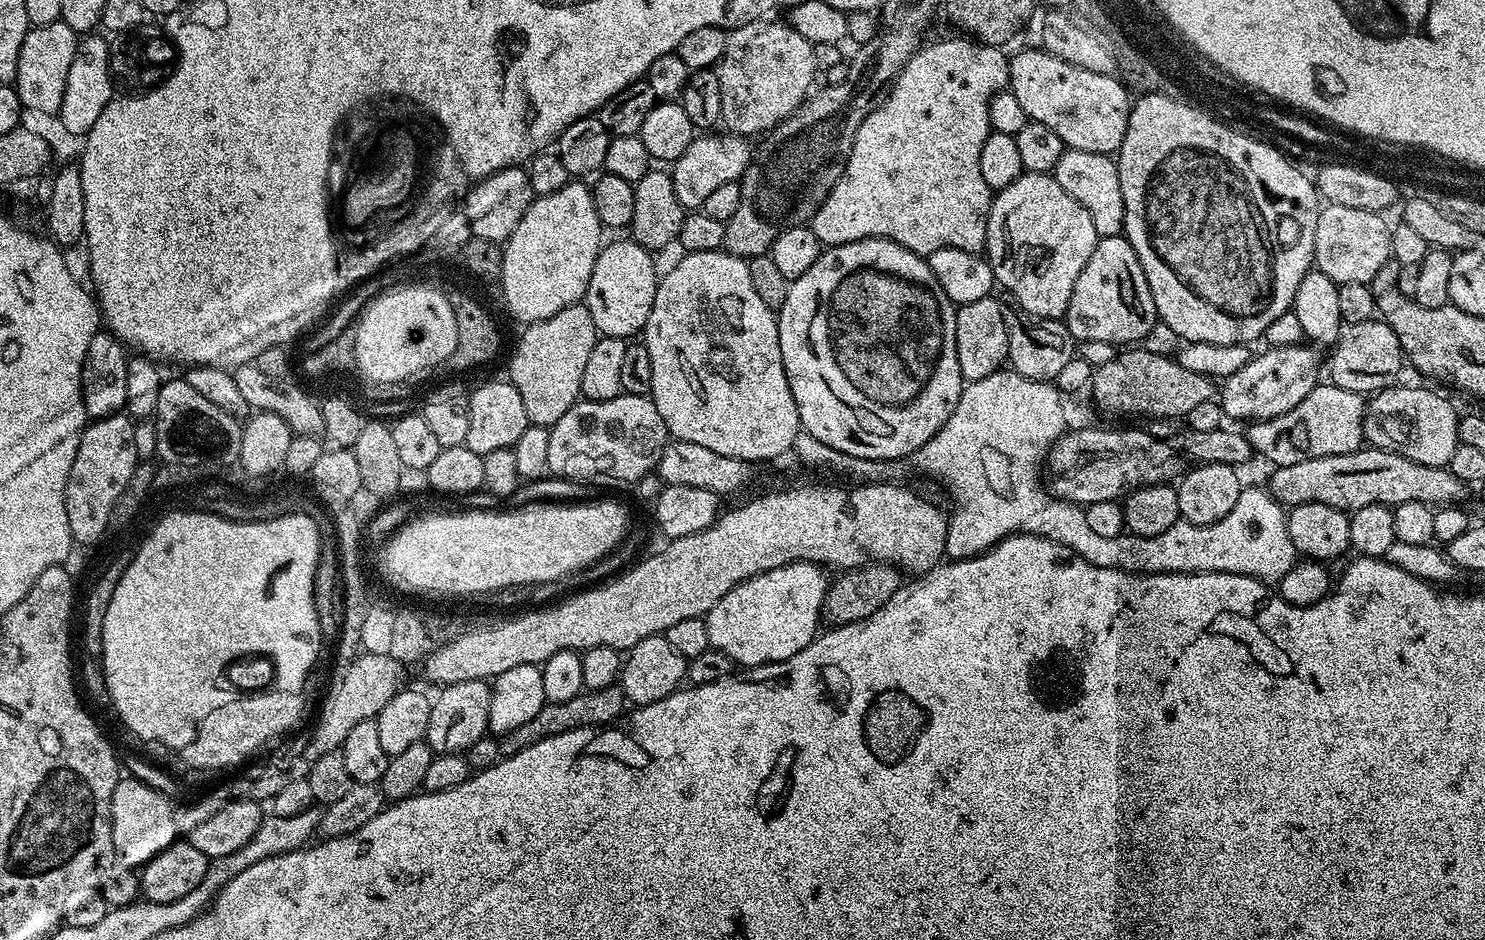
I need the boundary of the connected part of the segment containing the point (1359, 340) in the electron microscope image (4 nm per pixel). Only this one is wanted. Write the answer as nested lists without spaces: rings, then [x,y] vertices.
[[[1383,318],[1347,325],[1336,339],[1331,352],[1332,361],[1326,364],[1327,371],[1328,368],[1332,371],[1330,383],[1351,392],[1375,394],[1384,388],[1393,387],[1399,381],[1396,379],[1400,371],[1406,368],[1406,357],[1398,342],[1398,334],[1390,330]]]

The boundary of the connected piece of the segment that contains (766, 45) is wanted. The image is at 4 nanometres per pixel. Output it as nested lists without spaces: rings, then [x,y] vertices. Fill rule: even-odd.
[[[765,18],[755,20],[731,29],[726,38],[726,50],[718,65],[722,82],[722,114],[723,127],[729,133],[745,138],[763,137],[780,124],[787,116],[792,115],[813,91],[812,79],[818,76],[815,47],[807,41],[798,30],[787,23]]]

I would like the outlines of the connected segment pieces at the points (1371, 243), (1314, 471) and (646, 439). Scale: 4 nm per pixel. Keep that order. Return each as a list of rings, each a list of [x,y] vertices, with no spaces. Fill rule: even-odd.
[[[1325,203],[1318,214],[1318,230],[1314,230],[1312,258],[1315,271],[1326,274],[1326,278],[1330,278],[1338,286],[1350,282],[1371,285],[1374,274],[1378,274],[1378,270],[1382,270],[1382,266],[1386,266],[1386,262],[1392,259],[1392,228],[1384,219],[1378,212],[1353,210],[1351,206]]]
[[[1361,446],[1357,452],[1350,454],[1334,454],[1333,456],[1315,456],[1302,462],[1294,462],[1290,466],[1276,466],[1271,469],[1272,477],[1269,478],[1267,487],[1272,497],[1278,503],[1293,508],[1306,502],[1322,502],[1326,506],[1334,506],[1339,512],[1353,513],[1362,506],[1386,504],[1395,506],[1402,502],[1422,502],[1429,506],[1456,506],[1461,503],[1466,492],[1466,485],[1447,467],[1435,468],[1422,466],[1410,458],[1397,452],[1388,452],[1384,448]]]
[[[622,394],[606,402],[579,399],[550,429],[550,458],[548,472],[553,477],[568,480],[591,482],[590,480],[617,480],[620,484],[635,485],[636,481],[649,475],[659,465],[660,456],[670,442],[666,422],[658,414],[658,406],[648,396]]]

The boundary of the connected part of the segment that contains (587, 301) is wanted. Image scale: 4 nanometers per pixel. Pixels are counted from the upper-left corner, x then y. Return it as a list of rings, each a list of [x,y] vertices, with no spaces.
[[[631,238],[605,243],[594,262],[594,274],[590,274],[590,286],[583,298],[584,307],[590,310],[594,326],[600,336],[632,338],[643,333],[646,318],[650,318],[650,306],[654,306],[658,271],[652,261],[653,253]]]

